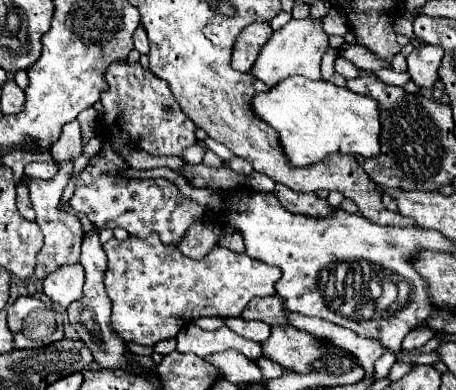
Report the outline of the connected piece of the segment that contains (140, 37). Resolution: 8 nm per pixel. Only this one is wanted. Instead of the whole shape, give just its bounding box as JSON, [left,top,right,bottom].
[133,26,149,54]

